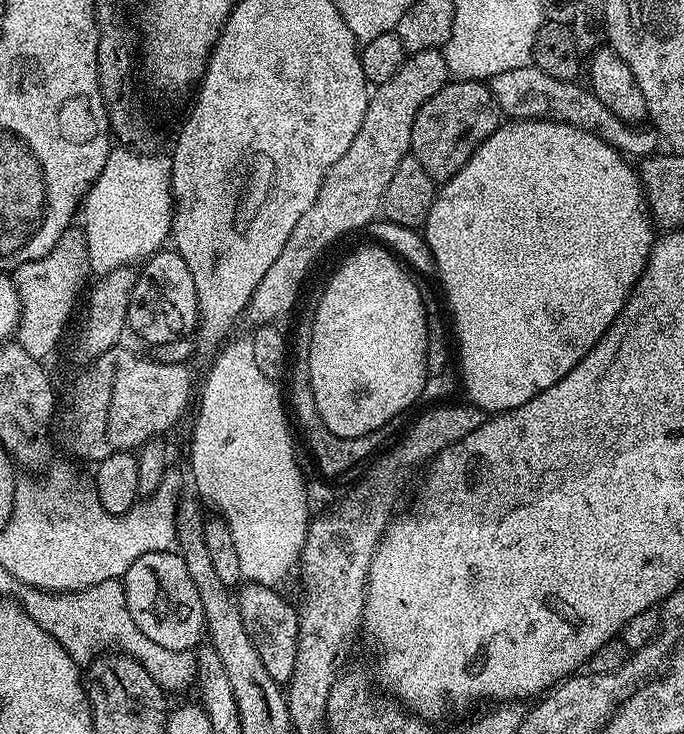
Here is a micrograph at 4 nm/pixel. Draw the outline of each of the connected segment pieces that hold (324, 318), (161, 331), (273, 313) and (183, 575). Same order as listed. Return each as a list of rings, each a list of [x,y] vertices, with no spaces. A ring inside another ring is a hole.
[[[372,246],[374,248],[360,248],[352,252],[340,264],[340,269],[328,280],[320,301],[316,304],[316,313],[312,316],[310,323],[310,335],[308,338],[308,349],[310,350],[309,370],[310,386],[314,390],[314,402],[318,406],[318,414],[322,414],[322,422],[330,429],[330,434],[338,434],[338,438],[359,441],[368,438],[371,432],[384,428],[395,416],[400,416],[420,395],[424,387],[430,383],[427,372],[427,334],[428,334],[428,311],[424,308],[420,284],[417,277],[388,248],[384,246]]]
[[[160,250],[147,258],[143,265],[145,268],[139,269],[136,285],[132,290],[128,324],[131,331],[136,331],[148,346],[191,337],[198,328],[196,291],[190,266],[182,262],[182,258],[176,251],[166,251]]]
[[[431,48],[411,53],[390,82],[382,82],[371,89],[362,126],[358,126],[358,134],[354,134],[350,150],[346,150],[346,154],[342,154],[342,158],[338,158],[338,162],[334,162],[332,169],[324,175],[314,206],[298,218],[298,226],[294,226],[290,242],[282,246],[282,254],[278,254],[274,266],[270,266],[262,282],[258,282],[258,290],[254,290],[246,309],[246,320],[252,326],[268,326],[279,316],[286,315],[295,306],[312,263],[339,236],[356,232],[359,228],[367,229],[381,215],[386,186],[390,186],[390,178],[394,178],[398,162],[409,155],[412,147],[414,118],[418,110],[448,83],[450,73],[443,51]]]
[[[179,551],[142,554],[142,558],[126,570],[122,581],[130,617],[147,638],[176,651],[191,652],[201,643],[200,636],[202,640],[206,632],[202,598]]]

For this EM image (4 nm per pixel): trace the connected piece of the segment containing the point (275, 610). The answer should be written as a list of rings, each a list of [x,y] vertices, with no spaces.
[[[248,582],[239,589],[238,603],[246,634],[250,634],[250,642],[254,642],[254,650],[258,650],[258,658],[262,658],[270,678],[286,682],[294,674],[300,617],[297,609],[293,605],[291,608],[276,592],[279,591],[267,584]]]

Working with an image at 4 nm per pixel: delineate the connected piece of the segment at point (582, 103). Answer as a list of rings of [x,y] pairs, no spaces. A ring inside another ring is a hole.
[[[534,66],[508,70],[506,74],[493,76],[490,81],[492,93],[501,113],[512,120],[557,120],[573,124],[580,130],[586,130],[602,138],[628,158],[633,158],[632,156],[643,158],[657,151],[658,136],[651,127],[622,122],[618,114],[614,114],[607,106],[602,106],[602,102],[598,102],[591,87],[581,84],[576,80],[550,78],[550,74]]]

